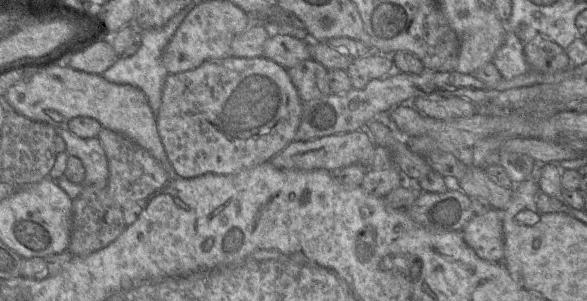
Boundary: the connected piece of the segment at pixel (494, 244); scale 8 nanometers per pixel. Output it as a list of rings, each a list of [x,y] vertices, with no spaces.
[[[491,209],[483,215],[475,215],[462,230],[465,242],[483,260],[503,262],[504,234],[503,211]]]

